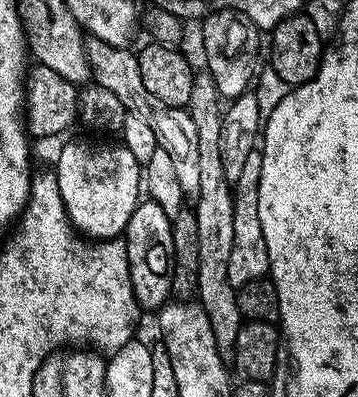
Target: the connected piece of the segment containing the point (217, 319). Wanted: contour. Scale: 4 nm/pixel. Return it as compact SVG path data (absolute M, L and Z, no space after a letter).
M195 74L188 110L196 124L196 139L200 149L200 193L192 205L200 243L200 277L196 299L205 309L212 325L218 352L222 354L223 360L230 361L234 358L236 333L241 329L244 317L238 308L236 288L228 281L228 257L232 257L232 245L236 237L234 192L224 173L224 161L220 158L220 129L224 103L216 89L213 75Z

